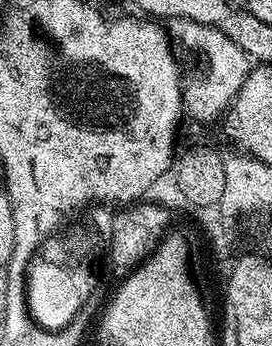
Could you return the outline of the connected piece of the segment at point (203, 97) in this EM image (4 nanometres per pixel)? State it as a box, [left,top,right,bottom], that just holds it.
[172,20,252,122]

